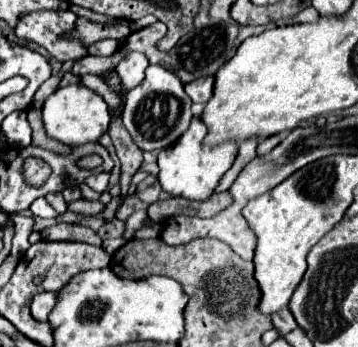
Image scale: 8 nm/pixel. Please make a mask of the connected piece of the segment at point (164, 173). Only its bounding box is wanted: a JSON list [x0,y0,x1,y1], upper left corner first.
[158,115,238,201]

